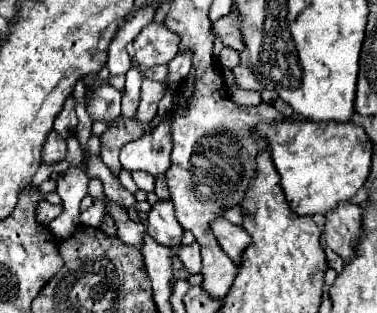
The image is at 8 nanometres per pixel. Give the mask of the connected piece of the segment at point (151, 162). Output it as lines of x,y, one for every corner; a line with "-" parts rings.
161,120
151,132
143,134
141,138
127,142
121,148
121,166
125,170
133,170
133,158
137,170
145,170
153,176
165,174
169,170
169,156
171,156
171,122

